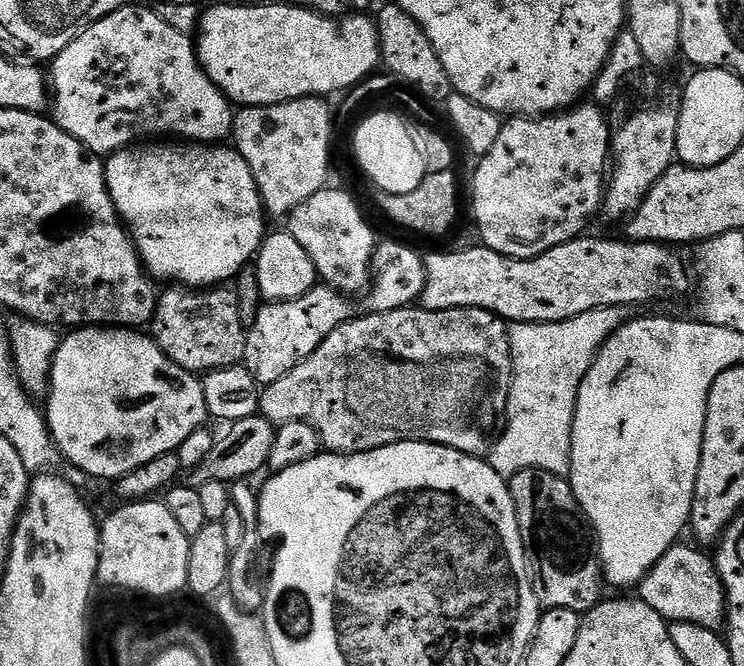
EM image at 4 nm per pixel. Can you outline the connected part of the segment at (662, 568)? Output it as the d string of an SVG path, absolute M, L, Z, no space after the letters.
M677 543L646 574L646 578L638 585L639 599L643 600L650 610L654 610L661 618L669 622L694 622L698 626L706 626L717 630L723 629L726 624L726 594L720 581L720 575L716 573L716 562L707 551L699 547L688 547Z

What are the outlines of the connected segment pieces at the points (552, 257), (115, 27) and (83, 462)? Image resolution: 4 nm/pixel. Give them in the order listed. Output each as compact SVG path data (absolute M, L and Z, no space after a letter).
M592 234L554 246L554 250L532 260L515 260L483 246L464 248L461 252L436 252L424 261L426 282L418 304L426 310L481 308L512 324L566 322L566 318L578 318L578 314L586 314L595 308L627 309L628 304L648 304L664 295L682 295L688 288L688 272L676 252L679 251L667 244L637 244L635 240L624 238L595 240Z
M135 6L119 8L114 14L94 22L94 26L90 26L85 32L78 34L78 38L74 38L74 42L70 42L70 46L66 46L66 50L62 50L56 59L51 61L50 92L51 119L55 120L56 125L62 130L66 130L66 134L78 138L78 142L82 142L82 146L86 146L93 156L101 158L107 158L114 152L120 152L123 148L131 148L145 138L172 138L168 136L176 135L181 136L179 139L184 142L216 146L227 141L232 134L233 101L229 100L224 95L224 91L206 74L206 70L200 64L197 45L189 37L174 30L174 26L170 26L170 22L166 22L161 18L159 11L153 9L151 12L148 8L135 8Z
M85 326L78 328L69 331L61 339L60 346L52 359L52 374L48 377L48 390L46 393L46 401L48 400L46 419L48 428L52 431L52 441L60 449L60 455L69 464L73 464L75 468L82 470L93 481L109 480L109 482L115 482L121 480L126 474L138 470L138 466L146 466L146 462L154 462L154 458L158 458L167 452L176 452L182 446L182 442L186 442L186 438L190 438L190 434L194 434L199 428L205 427L210 420L203 383L193 373L182 370L182 366L175 364L156 345L156 341L152 339L151 335L144 333L143 336L142 333L143 331L140 330L117 328L115 326Z

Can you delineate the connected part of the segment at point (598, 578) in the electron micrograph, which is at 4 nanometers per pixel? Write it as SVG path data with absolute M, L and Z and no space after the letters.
M527 468L510 478L510 487L518 514L522 542L528 555L528 572L532 576L534 594L538 598L541 609L561 608L586 614L591 608L601 603L605 595L603 592L604 588L606 589L606 581L592 526L586 522L584 511L580 509L580 503L571 483L558 474L550 474L546 470L537 468Z

